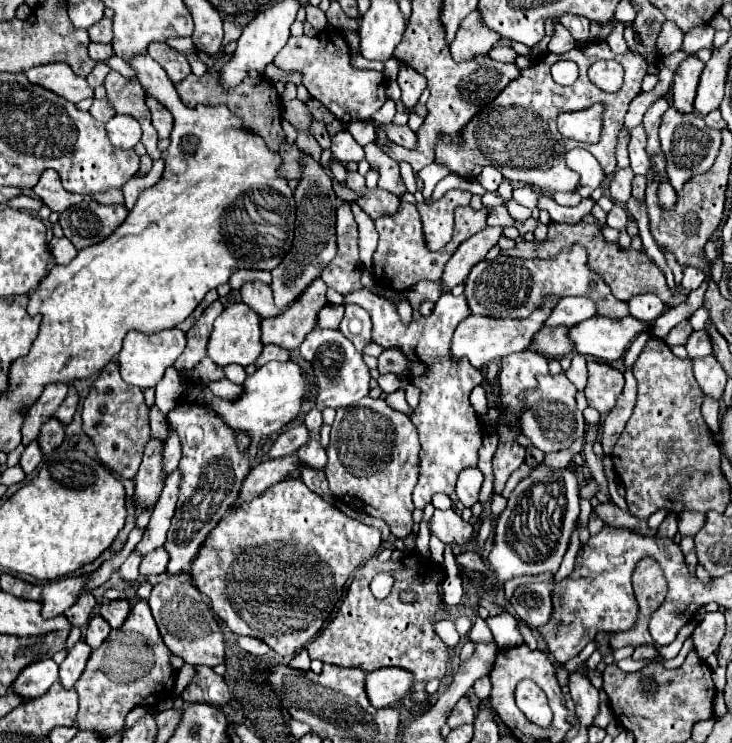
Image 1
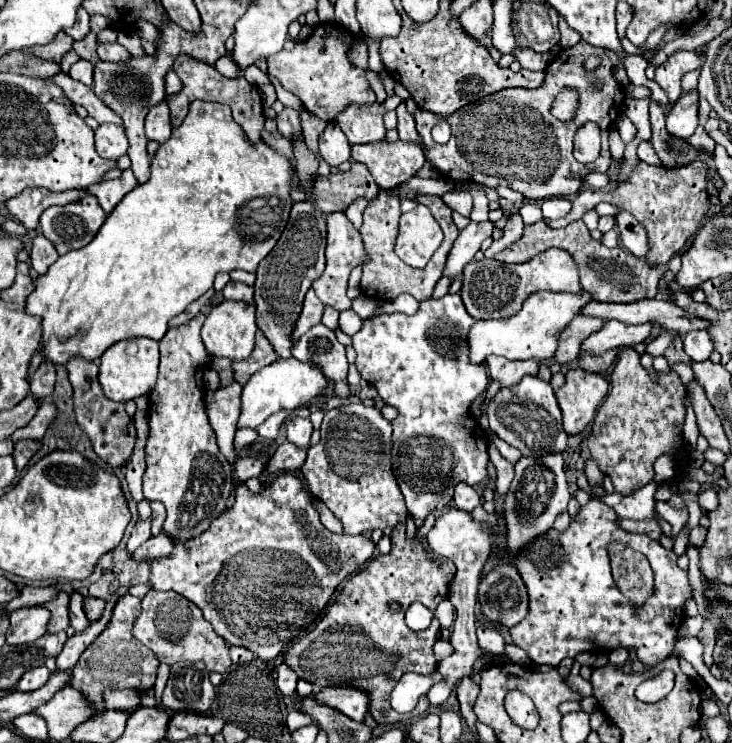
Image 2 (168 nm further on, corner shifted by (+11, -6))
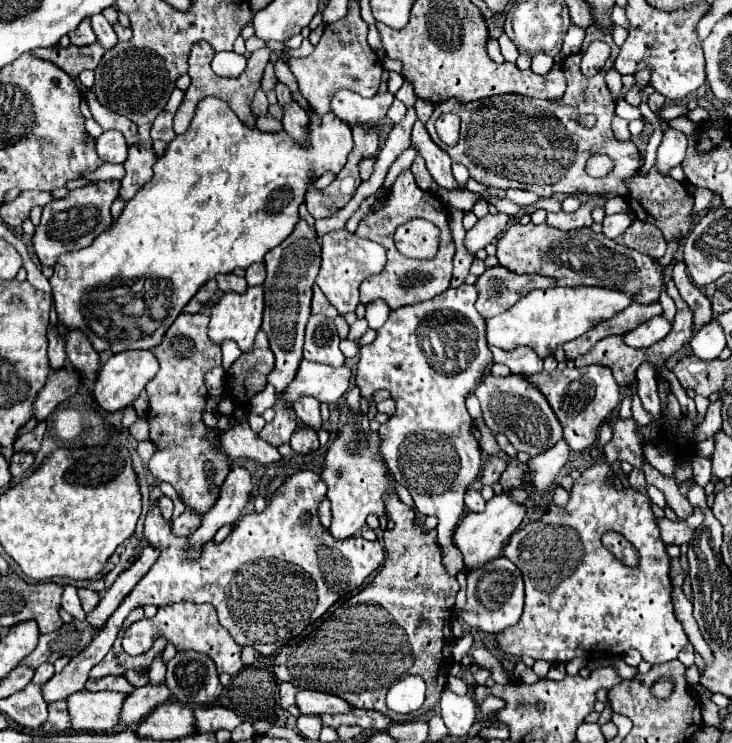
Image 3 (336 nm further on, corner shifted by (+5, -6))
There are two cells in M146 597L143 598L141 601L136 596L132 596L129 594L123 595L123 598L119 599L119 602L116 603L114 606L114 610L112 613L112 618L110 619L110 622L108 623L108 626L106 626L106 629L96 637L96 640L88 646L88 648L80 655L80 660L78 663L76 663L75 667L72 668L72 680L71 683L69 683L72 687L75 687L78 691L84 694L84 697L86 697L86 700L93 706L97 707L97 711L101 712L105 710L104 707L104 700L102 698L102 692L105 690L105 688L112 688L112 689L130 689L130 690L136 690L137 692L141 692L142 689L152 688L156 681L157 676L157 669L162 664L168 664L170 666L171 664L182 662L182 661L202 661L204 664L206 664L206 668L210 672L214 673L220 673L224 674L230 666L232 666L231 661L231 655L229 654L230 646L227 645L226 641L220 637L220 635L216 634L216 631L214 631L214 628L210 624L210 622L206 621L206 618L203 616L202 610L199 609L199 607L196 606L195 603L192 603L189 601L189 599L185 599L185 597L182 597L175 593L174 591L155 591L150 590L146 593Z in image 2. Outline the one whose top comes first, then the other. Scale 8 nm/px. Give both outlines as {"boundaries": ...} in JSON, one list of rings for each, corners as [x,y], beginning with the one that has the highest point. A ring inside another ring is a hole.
{"boundaries":[[[[150,590],[141,601],[141,612],[133,620],[133,639],[142,643],[158,656],[160,664],[182,661],[202,661],[210,672],[224,674],[232,666],[230,646],[216,634],[210,622],[206,621],[202,610],[195,603],[174,591]]],[[[129,594],[123,595],[114,606],[112,618],[106,629],[80,655],[80,660],[71,670],[73,676],[69,684],[83,693],[86,700],[97,707],[99,712],[105,710],[102,692],[106,687],[141,692],[142,689],[152,688],[155,684],[160,660],[151,649],[137,642],[130,634],[133,620],[136,620],[140,612],[141,600]]]]}

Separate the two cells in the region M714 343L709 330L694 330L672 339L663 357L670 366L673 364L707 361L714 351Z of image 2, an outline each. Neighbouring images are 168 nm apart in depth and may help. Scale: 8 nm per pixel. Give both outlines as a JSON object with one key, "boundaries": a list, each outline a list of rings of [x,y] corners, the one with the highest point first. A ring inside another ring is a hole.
{"boundaries":[[[[694,330],[683,335],[683,348],[691,362],[707,361],[715,350],[709,330]]],[[[678,335],[672,339],[668,349],[664,351],[663,357],[666,358],[666,361],[670,366],[673,364],[681,363],[691,363],[690,358],[688,358],[687,353],[684,352],[683,348],[683,336]]]]}

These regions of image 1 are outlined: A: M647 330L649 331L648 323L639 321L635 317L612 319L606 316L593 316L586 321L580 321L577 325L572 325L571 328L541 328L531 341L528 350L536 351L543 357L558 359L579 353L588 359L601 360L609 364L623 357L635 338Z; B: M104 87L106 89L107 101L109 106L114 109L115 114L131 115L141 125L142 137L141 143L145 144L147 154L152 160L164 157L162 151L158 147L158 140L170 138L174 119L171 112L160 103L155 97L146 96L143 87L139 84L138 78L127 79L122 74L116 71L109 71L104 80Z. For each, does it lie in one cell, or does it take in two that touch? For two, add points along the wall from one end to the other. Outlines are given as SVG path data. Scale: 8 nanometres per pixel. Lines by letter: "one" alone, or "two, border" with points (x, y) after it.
A: two, border (568, 328), (567, 338), (571, 342), (573, 353)
B: two, border (146, 96), (145, 104), (158, 139)

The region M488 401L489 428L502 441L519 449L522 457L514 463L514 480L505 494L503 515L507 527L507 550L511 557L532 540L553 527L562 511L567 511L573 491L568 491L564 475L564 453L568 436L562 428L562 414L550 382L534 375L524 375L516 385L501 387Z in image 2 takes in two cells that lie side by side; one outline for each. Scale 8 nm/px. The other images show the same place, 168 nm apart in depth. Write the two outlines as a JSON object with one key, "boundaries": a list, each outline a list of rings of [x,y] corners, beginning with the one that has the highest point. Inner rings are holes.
{"boundaries":[[[[524,375],[516,385],[501,387],[488,401],[489,428],[502,441],[519,449],[523,456],[543,456],[568,451],[568,436],[562,428],[562,414],[550,382]]],[[[556,453],[543,456],[522,456],[514,463],[514,480],[505,494],[503,515],[507,527],[507,550],[511,557],[527,547],[532,540],[553,527],[553,523],[562,511],[567,511],[568,501],[573,491],[568,491],[564,475],[564,454]]]]}

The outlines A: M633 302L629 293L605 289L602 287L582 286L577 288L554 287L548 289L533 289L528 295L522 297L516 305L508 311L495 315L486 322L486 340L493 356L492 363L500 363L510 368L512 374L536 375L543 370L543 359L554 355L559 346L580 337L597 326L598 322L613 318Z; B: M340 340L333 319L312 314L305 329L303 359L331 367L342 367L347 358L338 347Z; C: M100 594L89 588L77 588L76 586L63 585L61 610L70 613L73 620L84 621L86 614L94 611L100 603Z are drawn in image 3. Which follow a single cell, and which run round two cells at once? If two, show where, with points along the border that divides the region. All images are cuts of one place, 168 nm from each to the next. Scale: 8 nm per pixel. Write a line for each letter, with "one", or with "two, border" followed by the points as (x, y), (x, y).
A: two, border (490, 348), (496, 346), (500, 349), (511, 350), (521, 345), (529, 346), (542, 359)
B: one
C: two, border (78, 588), (77, 595), (80, 605), (86, 613)

